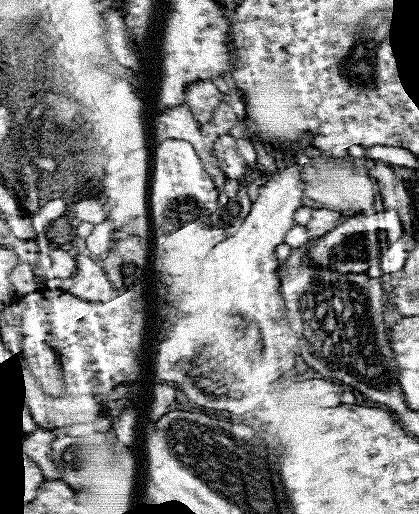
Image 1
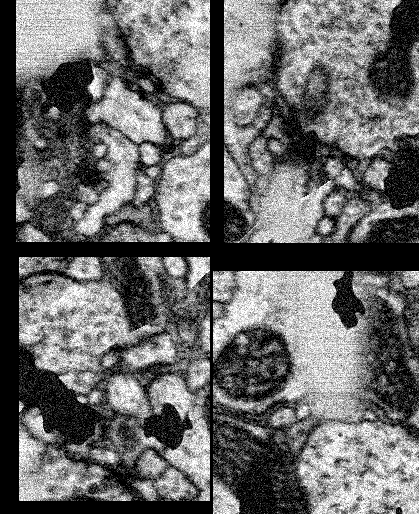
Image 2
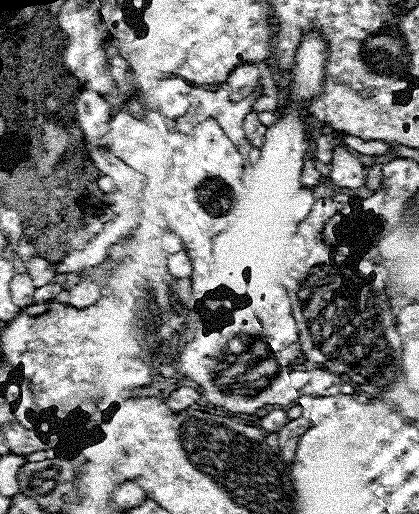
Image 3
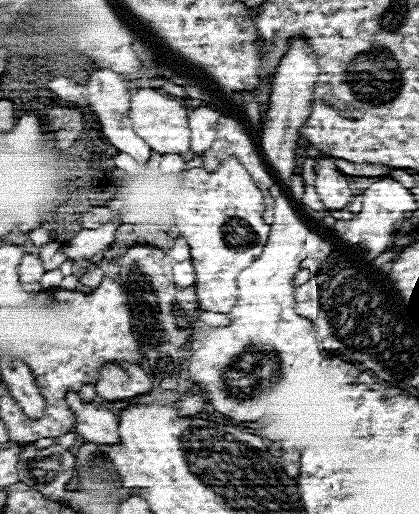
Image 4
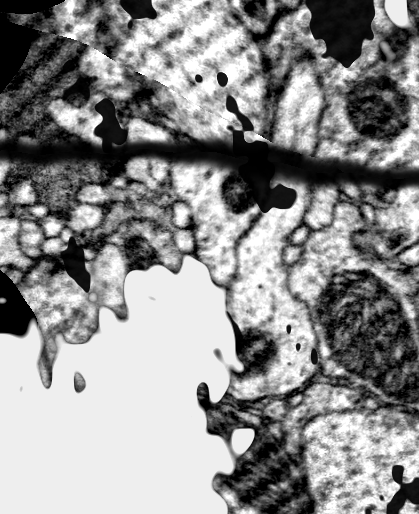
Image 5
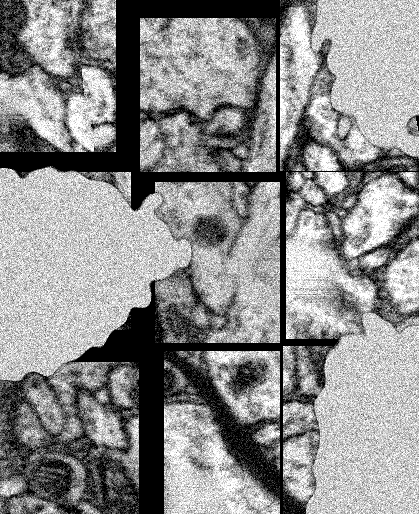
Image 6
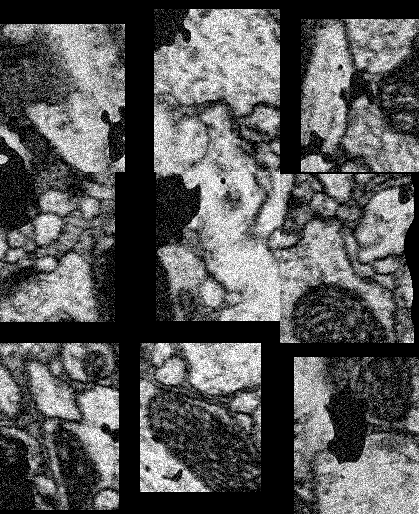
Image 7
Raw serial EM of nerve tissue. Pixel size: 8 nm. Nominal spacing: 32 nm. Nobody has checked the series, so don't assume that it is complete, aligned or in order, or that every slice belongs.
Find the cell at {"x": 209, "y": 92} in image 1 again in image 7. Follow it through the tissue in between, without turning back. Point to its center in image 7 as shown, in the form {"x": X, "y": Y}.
{"x": 270, "y": 119}

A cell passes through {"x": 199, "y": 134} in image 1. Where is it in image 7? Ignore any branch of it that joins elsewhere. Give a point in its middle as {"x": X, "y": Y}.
{"x": 228, "y": 153}

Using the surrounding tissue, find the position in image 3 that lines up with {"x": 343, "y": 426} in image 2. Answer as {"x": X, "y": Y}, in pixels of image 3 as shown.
{"x": 321, "y": 399}

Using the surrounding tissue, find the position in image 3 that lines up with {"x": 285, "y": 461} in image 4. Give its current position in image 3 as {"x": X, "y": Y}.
{"x": 281, "y": 452}

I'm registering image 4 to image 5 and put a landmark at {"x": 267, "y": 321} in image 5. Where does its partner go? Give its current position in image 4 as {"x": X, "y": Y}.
{"x": 271, "y": 340}

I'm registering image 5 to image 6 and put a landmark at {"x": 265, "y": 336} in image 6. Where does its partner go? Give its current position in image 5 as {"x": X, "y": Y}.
{"x": 273, "y": 312}

